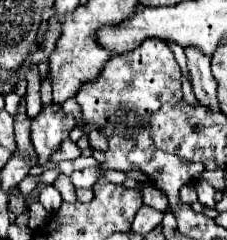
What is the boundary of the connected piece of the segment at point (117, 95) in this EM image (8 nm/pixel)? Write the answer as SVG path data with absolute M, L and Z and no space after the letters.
M145 39L135 51L111 57L95 83L85 83L77 93L77 103L81 105L83 123L101 129L107 137L109 149L105 151L105 163L101 169L83 169L71 175L75 187L93 187L93 183L103 175L103 171L143 171L153 179L157 189L169 197L171 211L179 211L179 189L183 185L195 183L203 173L203 163L185 163L183 159L159 151L151 139L147 117L157 111L163 103L178 103L181 99L181 71L171 53L171 49L161 39Z

